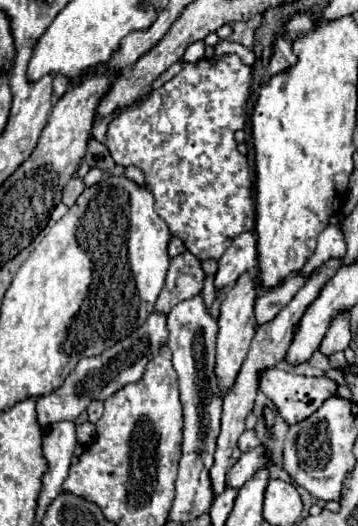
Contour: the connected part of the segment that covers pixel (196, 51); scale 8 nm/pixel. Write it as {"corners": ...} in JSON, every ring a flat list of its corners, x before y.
{"corners":[[199,40,199,42,195,42,195,44,191,44,191,46,187,48,183,60,185,60,185,62,197,62,197,60,203,58,203,54,205,54,205,44]]}

